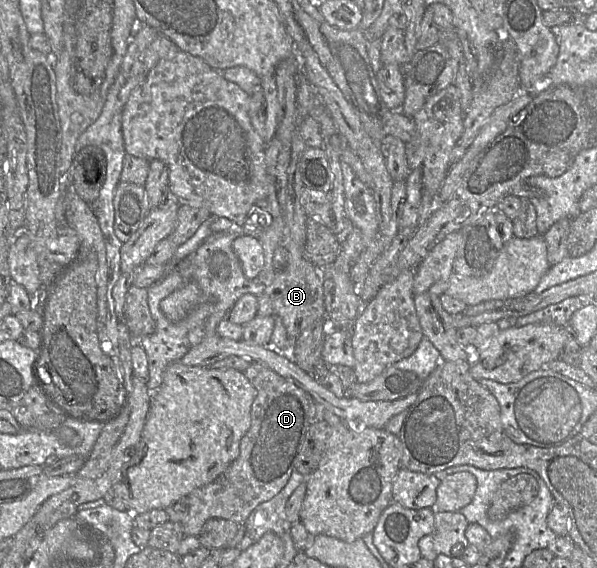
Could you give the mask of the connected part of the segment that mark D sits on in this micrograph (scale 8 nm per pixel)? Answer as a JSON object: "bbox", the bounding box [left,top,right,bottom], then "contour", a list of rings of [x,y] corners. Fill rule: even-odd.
{"bbox":[181,362,317,536],"contour":[[[252,362],[243,373],[256,390],[250,411],[250,427],[240,440],[237,458],[229,467],[212,482],[195,488],[186,497],[188,513],[181,522],[184,536],[198,536],[203,524],[210,518],[222,518],[242,524],[257,505],[275,496],[287,483],[305,432],[315,419],[317,405],[313,398],[266,365]]]}

